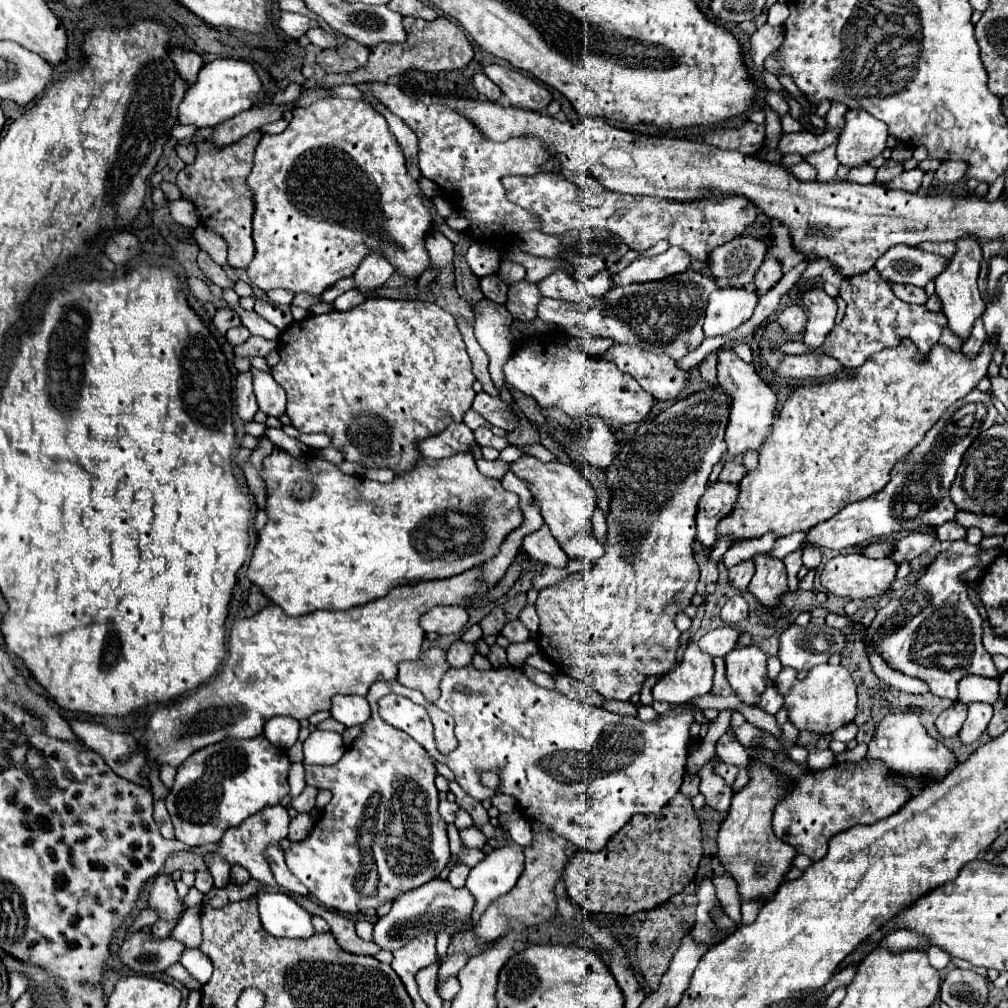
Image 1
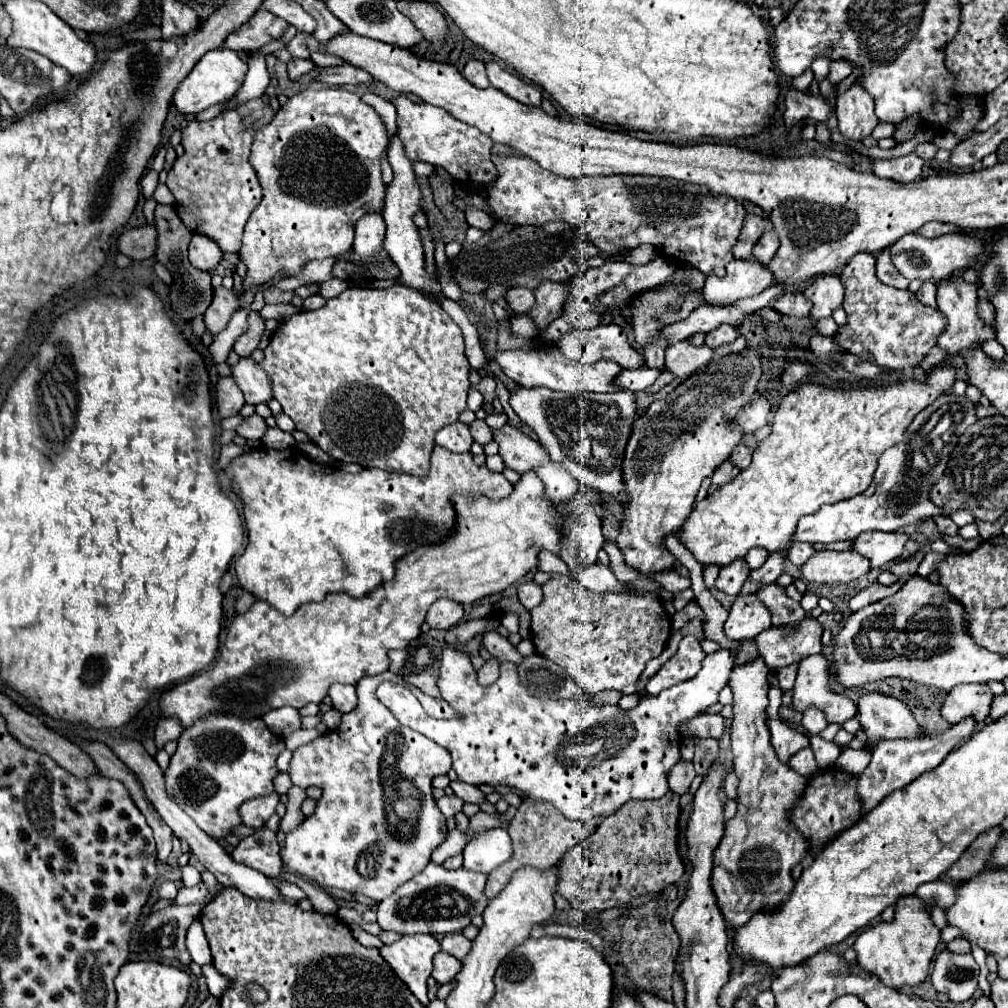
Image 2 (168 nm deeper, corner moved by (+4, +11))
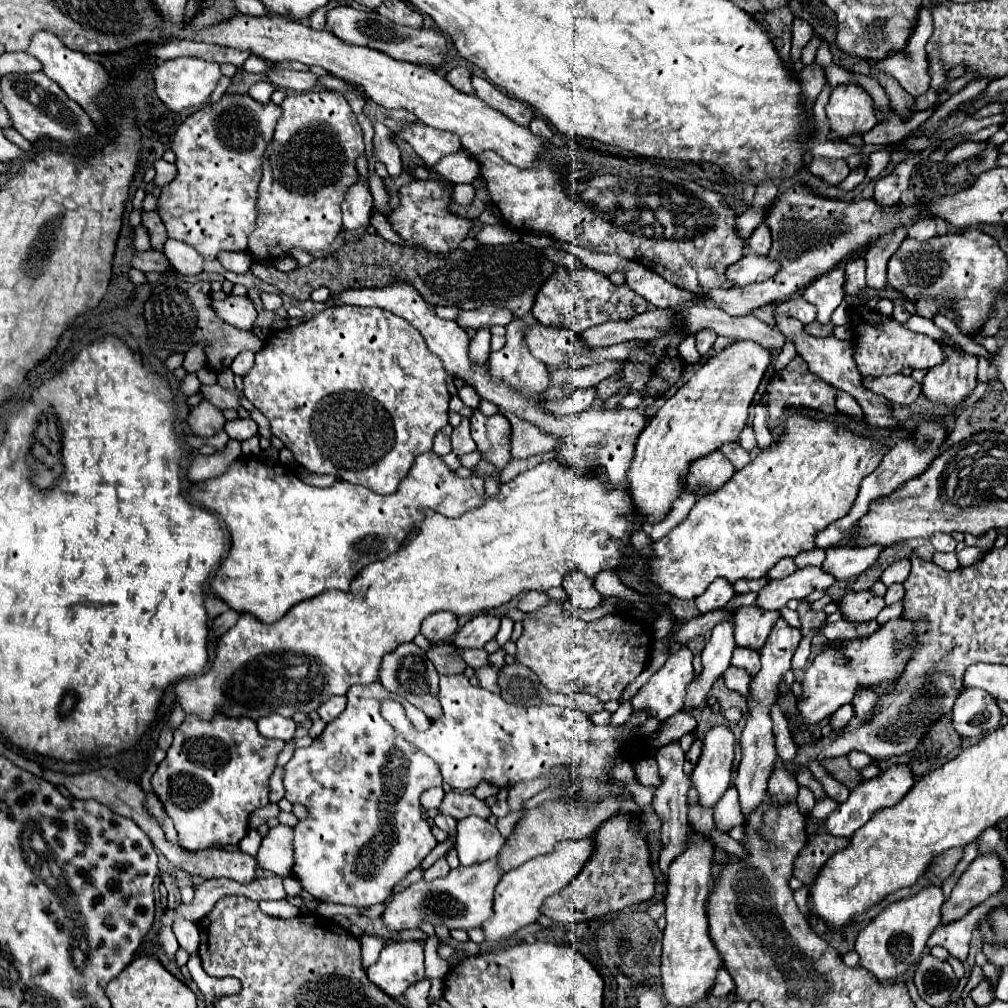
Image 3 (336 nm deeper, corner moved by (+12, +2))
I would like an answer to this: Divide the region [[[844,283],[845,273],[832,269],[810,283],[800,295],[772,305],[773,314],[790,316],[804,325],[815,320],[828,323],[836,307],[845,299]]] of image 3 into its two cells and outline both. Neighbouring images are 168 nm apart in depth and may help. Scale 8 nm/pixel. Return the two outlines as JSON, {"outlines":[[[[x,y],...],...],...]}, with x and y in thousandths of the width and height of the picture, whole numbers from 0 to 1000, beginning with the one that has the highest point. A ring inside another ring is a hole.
{"outlines":[[[[825,267],[825,269],[809,277],[802,283],[794,294],[802,301],[810,304],[812,320],[818,321],[824,318],[824,313],[838,297],[837,285],[838,271]]],[[[794,293],[786,294],[778,300],[771,300],[766,303],[767,312],[775,312],[784,313],[791,318],[795,318],[798,322],[807,320],[810,315],[810,304],[802,301],[800,297]]]]}

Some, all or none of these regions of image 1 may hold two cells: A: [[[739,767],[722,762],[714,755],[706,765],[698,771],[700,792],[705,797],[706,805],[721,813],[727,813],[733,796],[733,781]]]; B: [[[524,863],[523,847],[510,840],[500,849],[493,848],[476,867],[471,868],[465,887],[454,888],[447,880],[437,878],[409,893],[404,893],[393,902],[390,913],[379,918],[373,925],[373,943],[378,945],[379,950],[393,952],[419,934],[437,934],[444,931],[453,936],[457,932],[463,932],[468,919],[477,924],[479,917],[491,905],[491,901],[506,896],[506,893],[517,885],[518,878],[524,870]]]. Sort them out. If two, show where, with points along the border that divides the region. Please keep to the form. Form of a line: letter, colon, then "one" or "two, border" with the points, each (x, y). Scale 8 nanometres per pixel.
A: two, border (720, 760), (715, 765), (715, 772), (732, 790)
B: two, border (465, 887), (474, 900), (470, 918)

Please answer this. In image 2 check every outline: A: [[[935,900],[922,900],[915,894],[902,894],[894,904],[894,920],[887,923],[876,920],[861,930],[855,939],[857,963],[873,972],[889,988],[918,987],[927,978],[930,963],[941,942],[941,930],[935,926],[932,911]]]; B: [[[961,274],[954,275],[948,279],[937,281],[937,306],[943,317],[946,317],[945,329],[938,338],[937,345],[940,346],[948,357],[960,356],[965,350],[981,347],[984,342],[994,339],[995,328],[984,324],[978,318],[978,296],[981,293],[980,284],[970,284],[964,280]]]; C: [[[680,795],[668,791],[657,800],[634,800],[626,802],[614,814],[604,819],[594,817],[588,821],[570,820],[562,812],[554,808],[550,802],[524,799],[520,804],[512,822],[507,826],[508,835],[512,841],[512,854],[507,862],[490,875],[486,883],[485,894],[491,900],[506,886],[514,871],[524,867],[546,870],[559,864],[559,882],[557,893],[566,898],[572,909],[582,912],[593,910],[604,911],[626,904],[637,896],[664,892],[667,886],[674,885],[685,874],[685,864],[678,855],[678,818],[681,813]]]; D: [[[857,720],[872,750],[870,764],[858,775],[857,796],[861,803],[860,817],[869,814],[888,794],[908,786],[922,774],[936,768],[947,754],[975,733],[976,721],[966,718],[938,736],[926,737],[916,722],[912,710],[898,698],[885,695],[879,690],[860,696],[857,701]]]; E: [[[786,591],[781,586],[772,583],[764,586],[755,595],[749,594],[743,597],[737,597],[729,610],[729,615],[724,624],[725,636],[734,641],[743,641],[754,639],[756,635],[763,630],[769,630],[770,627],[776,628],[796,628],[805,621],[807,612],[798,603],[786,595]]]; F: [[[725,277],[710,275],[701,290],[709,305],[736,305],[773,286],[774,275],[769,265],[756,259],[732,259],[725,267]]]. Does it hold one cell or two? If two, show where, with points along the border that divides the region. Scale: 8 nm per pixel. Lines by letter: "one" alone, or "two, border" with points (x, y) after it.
A: one
B: one
C: two, border (601, 819), (591, 834), (581, 839), (563, 854), (559, 863)
D: two, border (922, 735), (907, 738), (881, 738), (870, 748)
E: two, border (754, 596), (769, 612), (773, 625)
F: one

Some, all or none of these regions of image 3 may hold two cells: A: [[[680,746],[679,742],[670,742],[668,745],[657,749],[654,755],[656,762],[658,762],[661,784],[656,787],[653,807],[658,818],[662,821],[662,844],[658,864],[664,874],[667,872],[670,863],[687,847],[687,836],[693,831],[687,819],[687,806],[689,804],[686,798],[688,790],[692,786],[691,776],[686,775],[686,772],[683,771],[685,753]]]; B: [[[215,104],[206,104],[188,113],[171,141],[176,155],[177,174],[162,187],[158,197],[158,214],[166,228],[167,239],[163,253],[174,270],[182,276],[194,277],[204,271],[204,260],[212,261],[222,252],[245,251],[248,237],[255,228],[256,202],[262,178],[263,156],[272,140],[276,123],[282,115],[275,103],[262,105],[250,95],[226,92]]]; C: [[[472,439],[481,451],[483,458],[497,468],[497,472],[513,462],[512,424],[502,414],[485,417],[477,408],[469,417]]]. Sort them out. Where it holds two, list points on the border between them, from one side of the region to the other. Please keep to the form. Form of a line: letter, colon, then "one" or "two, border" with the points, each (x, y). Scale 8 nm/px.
A: one
B: two, border (169, 239), (175, 238), (193, 246), (205, 259)
C: one

